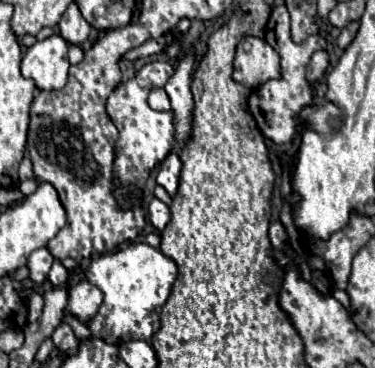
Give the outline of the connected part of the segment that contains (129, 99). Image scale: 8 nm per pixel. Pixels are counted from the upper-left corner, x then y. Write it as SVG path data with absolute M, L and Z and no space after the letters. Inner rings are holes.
M152 61L144 65L136 77L130 81L118 85L114 93L110 95L106 109L110 119L120 131L118 139L118 157L114 161L114 175L116 175L116 199L122 207L134 207L140 205L140 201L126 201L124 193L130 189L142 189L150 171L174 149L174 125L172 125L172 115L170 111L152 111L146 103L148 93L154 87L160 87L160 83L166 83L170 75L174 73L174 67L168 61Z

